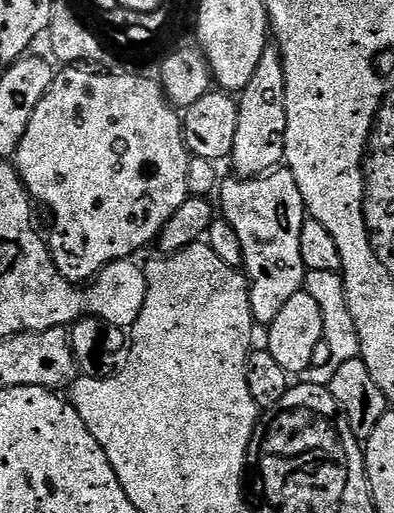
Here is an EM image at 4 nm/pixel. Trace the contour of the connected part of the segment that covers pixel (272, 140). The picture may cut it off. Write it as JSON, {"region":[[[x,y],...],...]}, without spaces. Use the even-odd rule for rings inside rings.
{"region":[[[268,48],[253,72],[253,80],[238,95],[239,115],[237,134],[233,136],[233,148],[229,162],[235,165],[234,173],[240,178],[258,178],[278,167],[284,161],[283,133],[287,127],[285,120],[285,74],[283,61],[278,49]]]}

